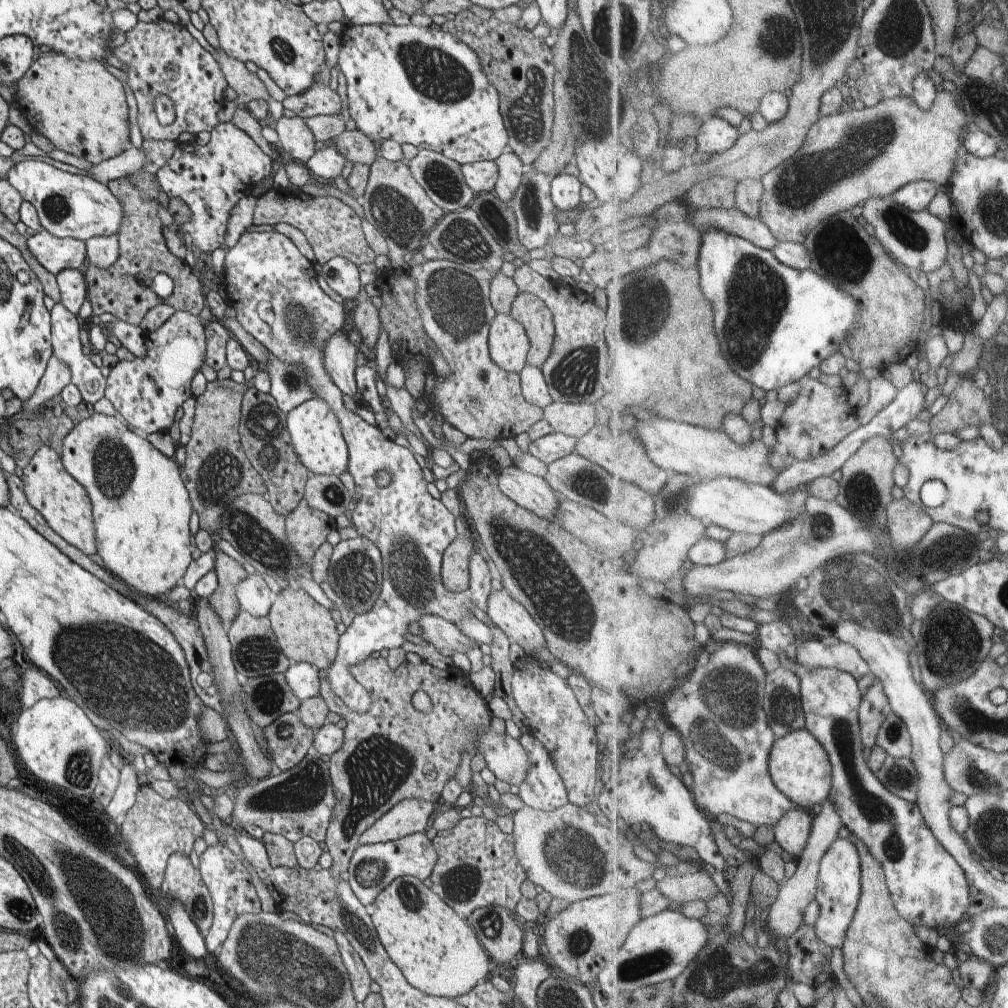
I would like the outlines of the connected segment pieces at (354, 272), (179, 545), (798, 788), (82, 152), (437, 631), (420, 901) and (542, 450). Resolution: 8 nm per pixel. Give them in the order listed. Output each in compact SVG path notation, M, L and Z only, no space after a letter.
M344 257L331 258L320 269L324 273L326 284L344 300L354 300L363 288L359 268Z
M94 413L74 425L62 446L64 468L84 486L91 500L96 554L102 558L102 566L140 594L160 598L172 590L186 574L193 553L188 526L193 506L175 458L168 458L115 416L102 413Z
M808 728L780 738L771 756L771 771L778 786L801 807L821 807L833 796L835 766L827 746Z
M53 50L45 52L17 82L15 105L33 130L43 134L55 148L74 156L85 158L92 165L112 160L128 150L131 145L128 123L128 103L122 83L97 60L70 60Z
M423 614L418 624L422 628L421 637L438 651L452 650L466 654L471 648L480 648L480 644L475 644L466 634L462 634L457 625L440 618L440 615Z
M403 876L393 880L378 893L369 911L376 934L390 960L400 969L408 984L430 996L457 998L470 992L481 980L489 980L495 972L489 953L476 938L476 933L468 921L460 918L443 898L416 877Z
M554 432L544 436L544 438L531 441L528 448L532 456L549 465L559 458L574 453L577 444L578 442L574 437Z

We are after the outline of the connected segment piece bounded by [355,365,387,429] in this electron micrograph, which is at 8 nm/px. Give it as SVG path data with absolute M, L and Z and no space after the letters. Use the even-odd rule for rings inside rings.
M362 365L355 368L355 379L358 387L358 394L369 405L369 409L375 414L377 426L381 429L387 425L385 417L386 410L380 402L380 393L376 390L376 378L378 374L374 368Z

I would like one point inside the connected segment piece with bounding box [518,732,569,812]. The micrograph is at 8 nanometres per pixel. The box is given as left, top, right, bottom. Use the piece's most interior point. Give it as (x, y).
(542, 789)

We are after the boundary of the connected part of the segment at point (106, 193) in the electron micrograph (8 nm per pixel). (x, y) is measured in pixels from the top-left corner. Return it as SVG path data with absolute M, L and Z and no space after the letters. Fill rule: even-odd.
M25 160L8 170L8 182L24 201L32 203L40 224L54 236L82 241L95 236L112 236L120 232L124 218L122 202L104 183L86 176L63 171L40 160Z

